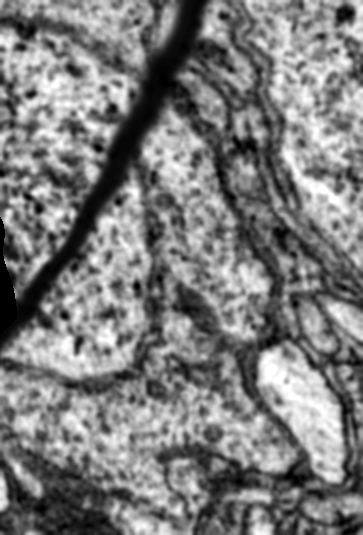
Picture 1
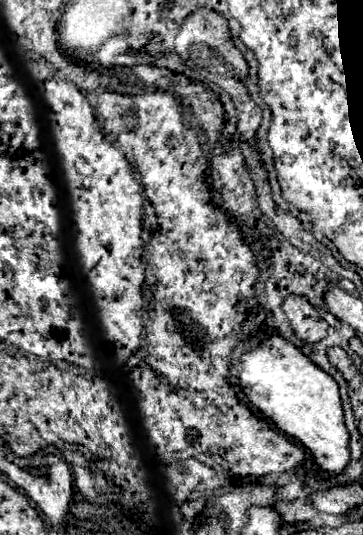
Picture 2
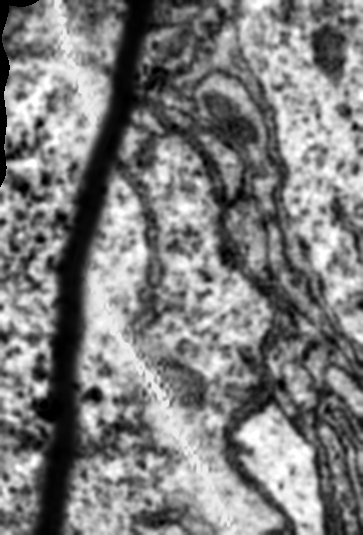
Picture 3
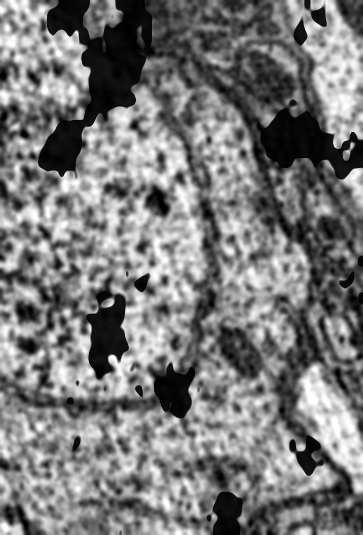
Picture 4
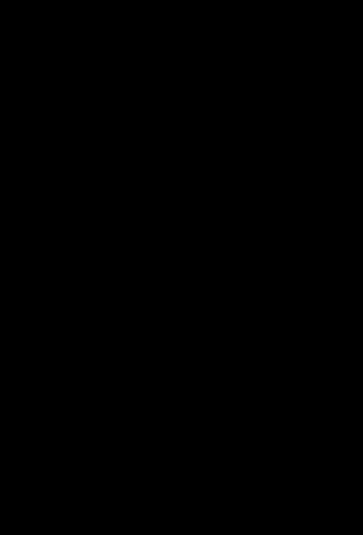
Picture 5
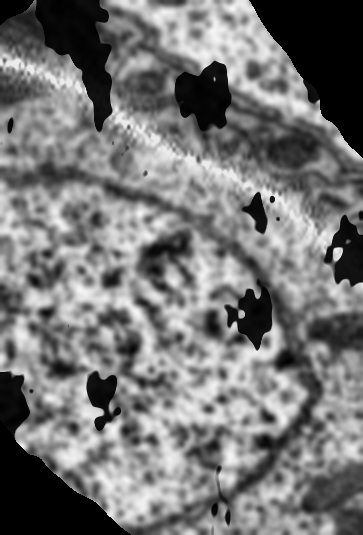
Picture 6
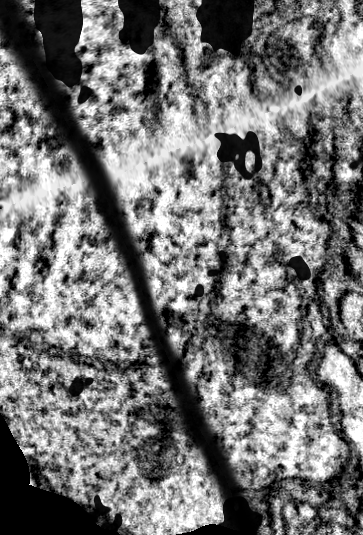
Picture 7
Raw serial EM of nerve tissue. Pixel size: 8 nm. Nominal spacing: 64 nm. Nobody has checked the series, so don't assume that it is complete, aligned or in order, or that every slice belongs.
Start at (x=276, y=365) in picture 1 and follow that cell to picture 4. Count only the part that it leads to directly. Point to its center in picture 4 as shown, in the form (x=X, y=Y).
(x=327, y=414)

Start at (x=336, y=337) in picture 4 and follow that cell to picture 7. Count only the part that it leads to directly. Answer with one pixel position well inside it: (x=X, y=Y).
(x=357, y=311)

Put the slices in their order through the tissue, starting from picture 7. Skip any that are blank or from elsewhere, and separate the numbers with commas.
7, 6, 4, 3, 2, 1

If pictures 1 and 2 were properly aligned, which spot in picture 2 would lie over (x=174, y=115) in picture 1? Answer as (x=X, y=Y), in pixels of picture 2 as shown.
(x=159, y=128)

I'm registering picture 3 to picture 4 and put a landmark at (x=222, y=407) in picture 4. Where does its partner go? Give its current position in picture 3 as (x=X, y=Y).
(x=182, y=463)

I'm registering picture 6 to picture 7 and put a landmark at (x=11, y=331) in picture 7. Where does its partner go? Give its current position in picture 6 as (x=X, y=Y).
(x=169, y=521)

